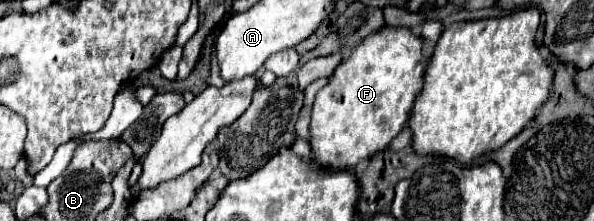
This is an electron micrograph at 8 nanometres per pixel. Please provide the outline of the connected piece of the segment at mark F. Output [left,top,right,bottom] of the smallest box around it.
[311,26,427,168]

